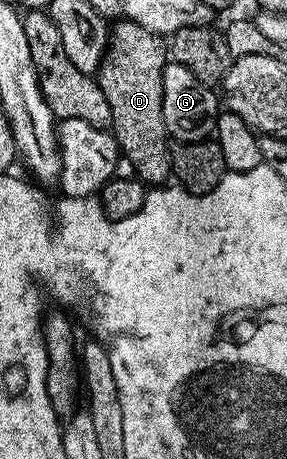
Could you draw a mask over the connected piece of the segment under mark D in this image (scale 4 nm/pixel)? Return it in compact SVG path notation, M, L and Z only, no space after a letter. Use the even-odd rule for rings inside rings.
M127 17L121 18L115 26L108 36L108 49L98 72L102 93L106 101L110 101L110 130L116 136L121 156L128 158L129 165L136 170L133 171L135 178L145 185L160 185L167 180L164 178L172 175L172 158L168 155L170 136L162 117L164 68L170 56L165 40L150 29Z

